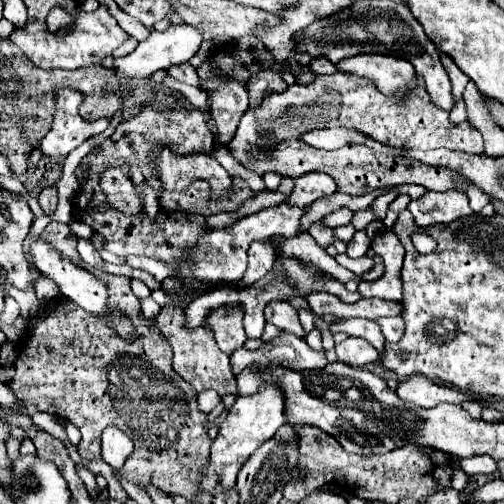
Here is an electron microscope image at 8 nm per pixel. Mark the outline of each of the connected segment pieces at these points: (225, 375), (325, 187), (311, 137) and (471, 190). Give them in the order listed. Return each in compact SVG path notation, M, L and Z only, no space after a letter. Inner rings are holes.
M165 306L161 310L161 314L155 318L157 320L157 328L161 330L161 334L169 340L169 344L173 348L173 370L185 382L189 382L197 392L213 388L213 390L217 390L219 396L223 396L223 394L235 394L235 376L231 372L229 356L219 350L211 328L207 328L207 326L189 328L187 326L185 310L187 310L185 306L179 306L179 308Z
M323 172L303 174L303 176L295 178L293 184L295 184L293 192L287 198L287 204L291 204L291 206L309 206L315 200L331 196L335 192L333 178L329 174L323 174Z
M331 128L331 130L311 130L299 136L299 140L303 140L305 144L313 146L313 148L321 148L321 150L337 150L343 144L347 144L347 138L351 138L351 142L359 136L355 136L355 130L345 130L345 128Z
M469 186L467 188L467 196L469 196L469 202L471 202L471 210L473 212L479 212L489 202L489 196L483 190L479 190L477 186Z

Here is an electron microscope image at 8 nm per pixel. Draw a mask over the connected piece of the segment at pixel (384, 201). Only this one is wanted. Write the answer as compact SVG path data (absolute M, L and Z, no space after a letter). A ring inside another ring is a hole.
M391 188L391 190L383 192L381 196L377 196L377 198L371 202L371 206L369 206L369 208L371 208L371 212L375 214L375 218L377 218L377 220L383 220L383 218L385 218L389 204L391 204L397 196L399 196L399 192L393 192L393 188Z

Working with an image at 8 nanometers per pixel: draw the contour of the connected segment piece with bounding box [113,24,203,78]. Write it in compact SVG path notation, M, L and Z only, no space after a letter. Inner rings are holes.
M171 24L163 32L151 30L149 38L145 42L139 42L139 46L131 54L127 54L125 58L115 60L113 70L119 78L145 78L145 76L151 76L153 72L157 72L161 68L167 70L169 66L189 62L197 54L197 50L201 48L201 44L203 44L201 28L191 26L191 24Z

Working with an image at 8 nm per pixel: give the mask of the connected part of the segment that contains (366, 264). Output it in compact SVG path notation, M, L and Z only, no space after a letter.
M337 254L335 260L337 260L343 268L347 268L347 270L351 270L351 272L355 272L355 274L363 274L363 272L367 272L367 270L373 266L373 258L369 258L369 256L349 258L347 254Z

